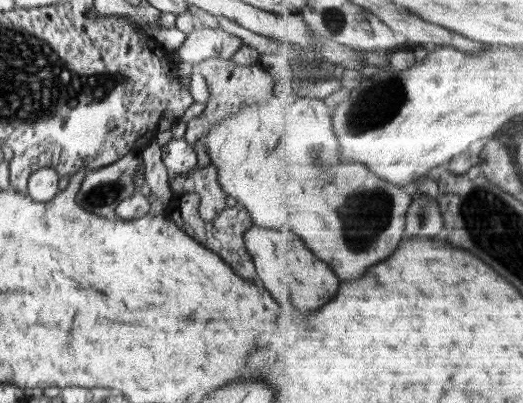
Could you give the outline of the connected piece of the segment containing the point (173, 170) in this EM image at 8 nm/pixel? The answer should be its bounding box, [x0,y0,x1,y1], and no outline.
[161,137,197,179]

